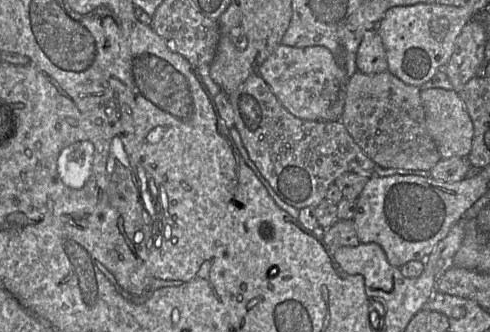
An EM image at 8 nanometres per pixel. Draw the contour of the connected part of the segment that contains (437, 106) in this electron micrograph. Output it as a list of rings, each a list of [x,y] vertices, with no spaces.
[[[441,88],[420,89],[428,133],[435,142],[442,159],[454,156],[467,158],[473,138],[473,123],[465,109],[462,99],[455,90]]]

